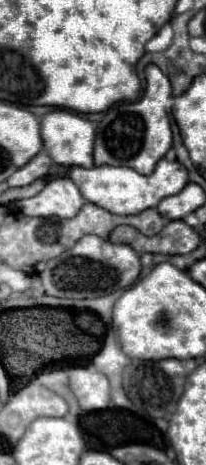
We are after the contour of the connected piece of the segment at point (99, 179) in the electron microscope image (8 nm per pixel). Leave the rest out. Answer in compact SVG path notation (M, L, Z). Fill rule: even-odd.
M162 158L156 164L154 172L148 176L142 176L128 166L118 166L118 168L114 168L114 166L92 166L92 168L74 166L68 172L68 178L72 182L76 182L84 200L88 200L112 214L138 214L140 210L156 208L162 198L178 194L188 184L186 168L180 162L168 162L166 158Z

